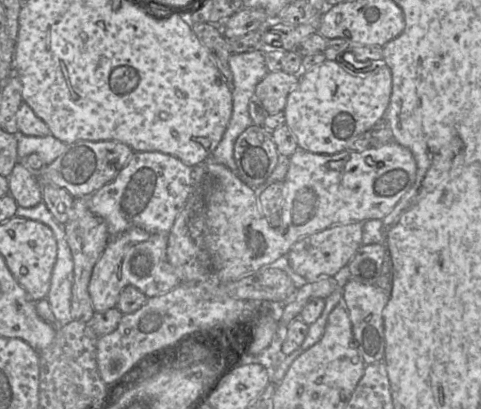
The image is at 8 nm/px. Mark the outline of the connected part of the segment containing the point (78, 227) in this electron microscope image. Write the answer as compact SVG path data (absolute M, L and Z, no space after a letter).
M90 196L74 197L69 219L64 224L64 230L74 263L71 316L75 321L89 323L95 312L88 291L90 278L93 268L107 247L111 236L106 222L91 211Z

